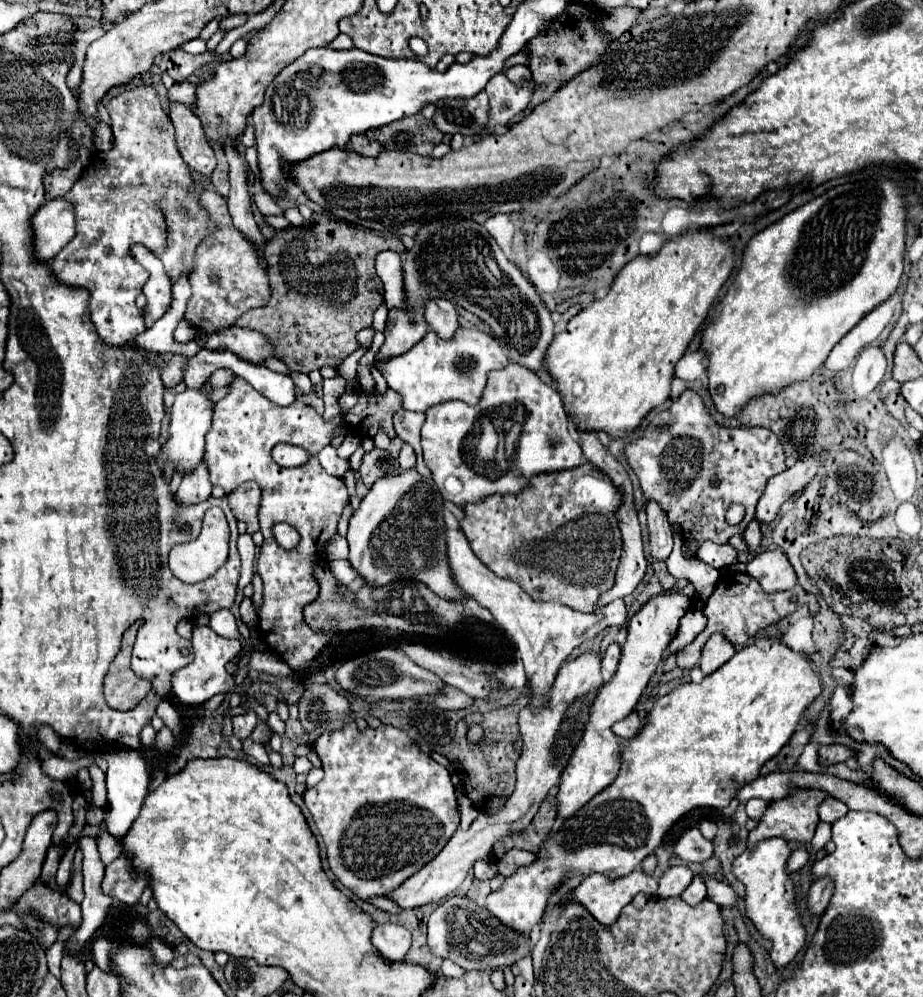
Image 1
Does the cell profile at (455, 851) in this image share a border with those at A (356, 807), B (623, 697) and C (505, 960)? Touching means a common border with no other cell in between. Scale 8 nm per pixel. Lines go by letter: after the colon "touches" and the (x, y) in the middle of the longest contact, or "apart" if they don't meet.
A: touches (423, 865)
B: touches (581, 737)
C: touches (445, 897)

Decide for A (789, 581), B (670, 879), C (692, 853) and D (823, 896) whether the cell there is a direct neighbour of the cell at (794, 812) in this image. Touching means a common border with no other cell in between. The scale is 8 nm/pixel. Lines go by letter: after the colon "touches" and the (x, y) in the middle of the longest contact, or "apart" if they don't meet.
A: apart
B: apart
C: apart
D: apart

